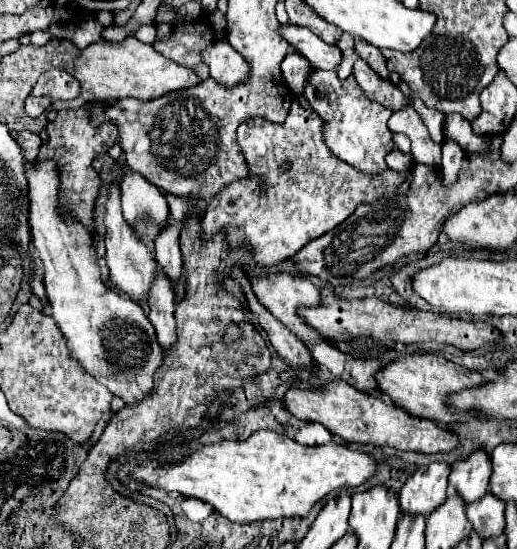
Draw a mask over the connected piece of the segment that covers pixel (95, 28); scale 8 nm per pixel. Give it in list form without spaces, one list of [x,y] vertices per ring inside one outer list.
[[[89,20],[89,22],[83,22],[81,26],[77,26],[75,34],[69,38],[79,50],[87,48],[89,44],[93,42],[99,42],[99,34],[101,34],[103,26],[97,22],[97,20]]]

